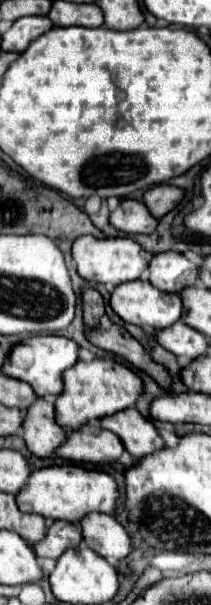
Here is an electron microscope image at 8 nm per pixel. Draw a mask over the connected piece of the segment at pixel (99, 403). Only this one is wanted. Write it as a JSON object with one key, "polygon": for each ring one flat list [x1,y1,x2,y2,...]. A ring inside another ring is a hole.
{"polygon":[[113,359,77,361,73,369,65,371,65,393,61,393,55,403,57,423,69,431,75,431,87,425,89,421,99,421,127,407,135,407,141,395,143,395,143,381,127,365,121,365]]}

